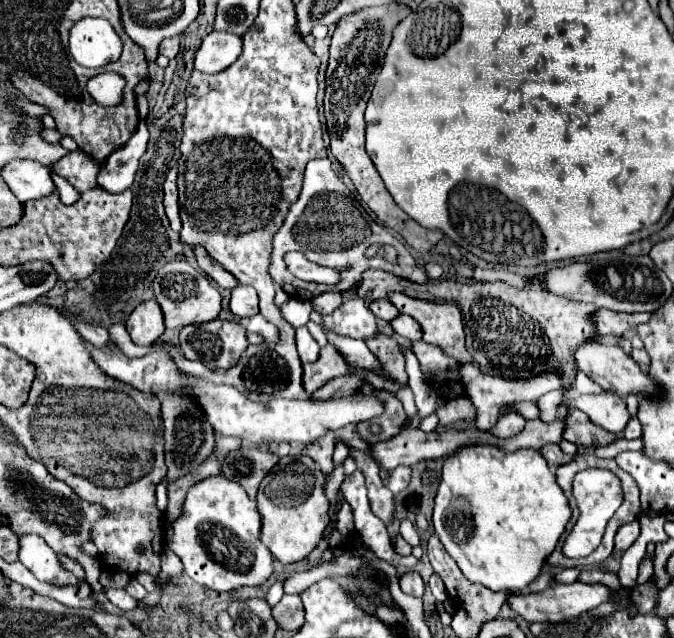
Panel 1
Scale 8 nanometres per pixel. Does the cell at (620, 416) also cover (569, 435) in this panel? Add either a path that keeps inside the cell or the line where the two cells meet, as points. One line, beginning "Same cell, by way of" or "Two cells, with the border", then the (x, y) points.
Two cells, with the border (565, 412), (569, 408), (579, 409), (597, 426), (603, 427), (606, 431), (611, 431), (613, 434), (619, 434)

